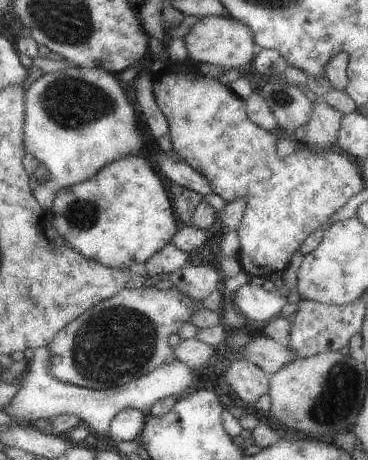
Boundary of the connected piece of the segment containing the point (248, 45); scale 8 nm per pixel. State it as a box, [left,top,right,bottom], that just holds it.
[183,16,261,70]

